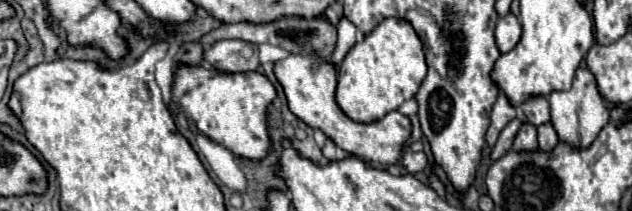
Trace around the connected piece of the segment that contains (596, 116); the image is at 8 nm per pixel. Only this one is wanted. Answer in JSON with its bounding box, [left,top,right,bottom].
[548,69,610,149]

